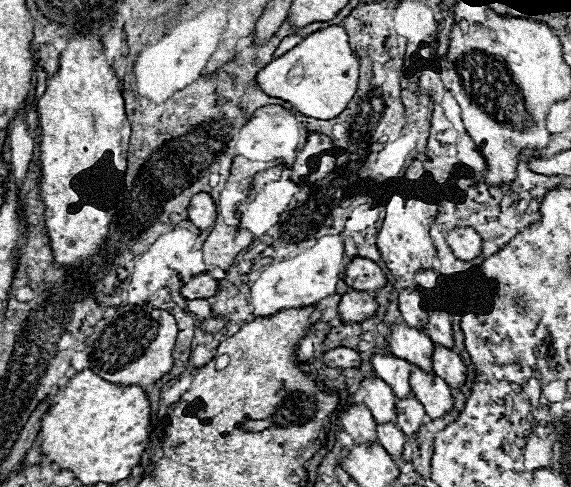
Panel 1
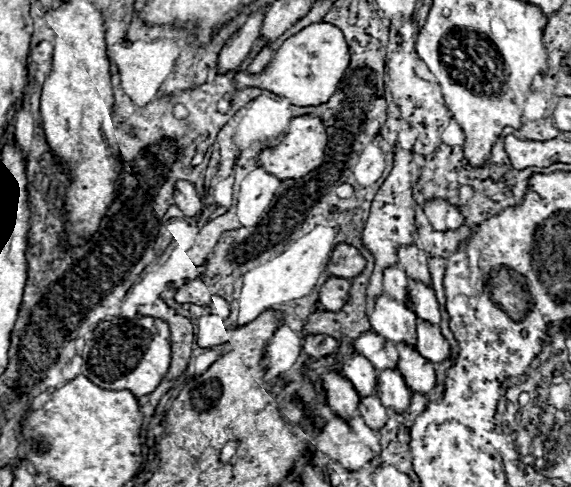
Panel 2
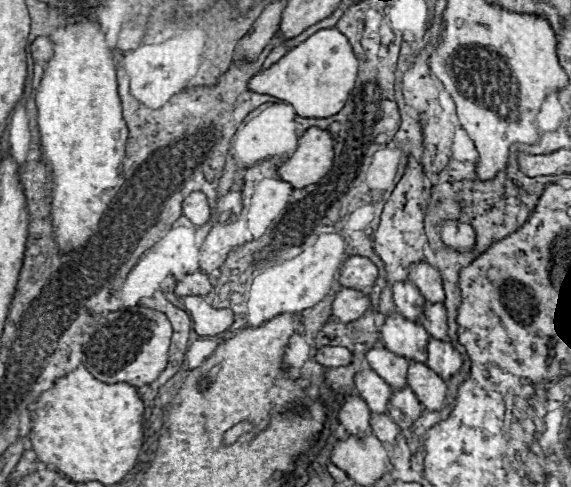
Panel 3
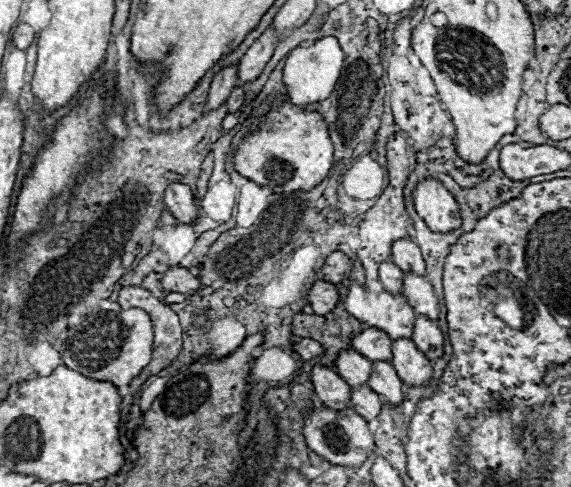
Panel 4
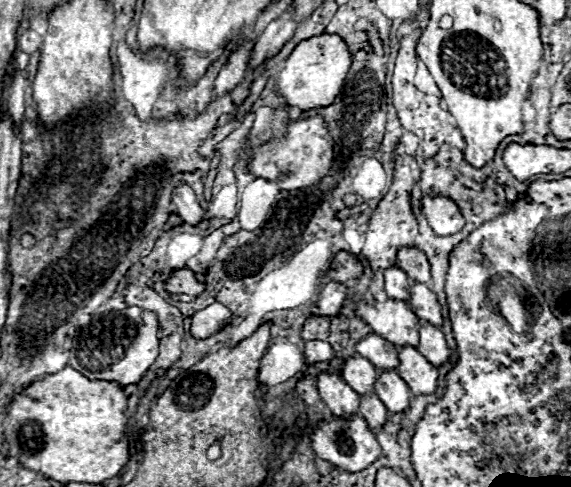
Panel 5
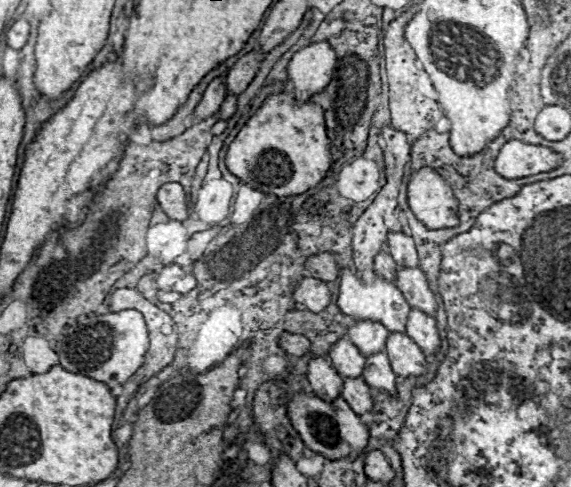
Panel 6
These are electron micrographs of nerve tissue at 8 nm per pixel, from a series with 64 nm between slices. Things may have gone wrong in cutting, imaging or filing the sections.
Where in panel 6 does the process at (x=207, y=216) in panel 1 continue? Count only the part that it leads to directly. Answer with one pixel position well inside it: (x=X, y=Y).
(x=172, y=199)

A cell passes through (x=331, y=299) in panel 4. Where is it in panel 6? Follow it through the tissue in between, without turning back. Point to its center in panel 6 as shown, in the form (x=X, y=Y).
(x=310, y=292)

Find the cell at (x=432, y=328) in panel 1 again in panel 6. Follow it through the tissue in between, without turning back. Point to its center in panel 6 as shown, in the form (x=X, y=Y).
(x=413, y=284)

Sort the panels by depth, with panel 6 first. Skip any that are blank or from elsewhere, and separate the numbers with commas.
6, 4, 5, 2, 3, 1

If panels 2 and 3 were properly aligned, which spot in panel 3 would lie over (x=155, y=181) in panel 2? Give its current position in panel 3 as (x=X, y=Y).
(x=161, y=190)

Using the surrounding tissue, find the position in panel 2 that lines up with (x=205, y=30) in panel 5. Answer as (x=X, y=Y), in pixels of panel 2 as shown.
(x=199, y=21)

